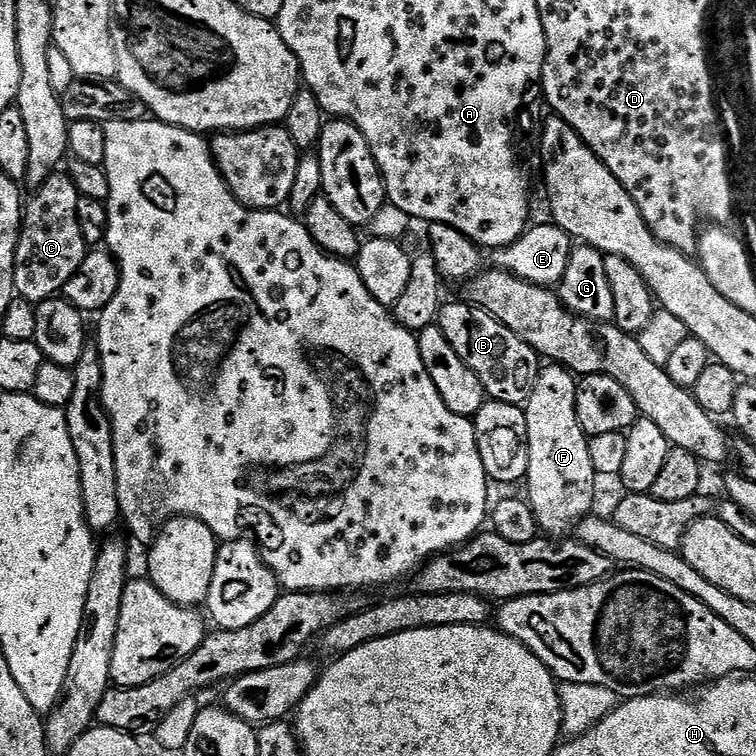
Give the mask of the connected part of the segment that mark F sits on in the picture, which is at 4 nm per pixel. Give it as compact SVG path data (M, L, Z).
M548 362L541 367L538 382L534 382L534 390L528 403L523 405L528 427L528 493L526 499L532 505L536 520L540 524L541 533L552 538L560 538L577 527L585 516L593 511L592 503L596 500L596 483L598 477L594 470L594 462L590 462L588 437L578 422L576 413L576 389L578 380L562 364Z

